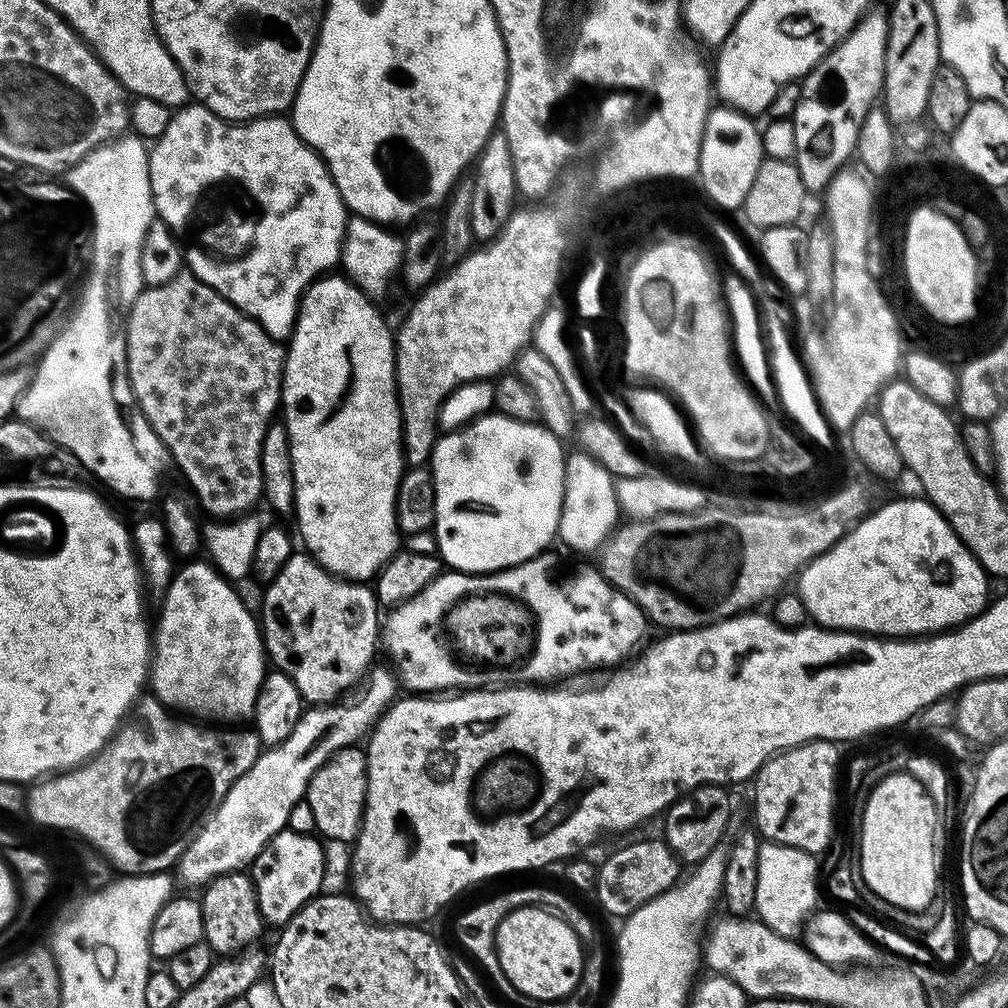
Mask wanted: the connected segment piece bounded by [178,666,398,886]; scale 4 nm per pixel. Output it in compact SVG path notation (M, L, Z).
M373 667L363 685L364 693L357 698L356 704L333 702L309 707L298 726L294 726L290 738L261 751L254 766L230 786L226 798L209 816L203 830L180 855L181 878L188 884L207 886L222 874L247 869L270 838L289 827L291 811L305 799L308 783L317 770L337 754L359 745L356 743L360 739L361 743L371 733L385 708L397 699L398 680L393 673L392 676L384 668Z

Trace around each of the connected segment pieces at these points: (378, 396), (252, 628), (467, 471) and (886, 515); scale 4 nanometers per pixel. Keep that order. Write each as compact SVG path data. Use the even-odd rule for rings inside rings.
M324 274L319 278L312 281L308 288L306 288L304 295L300 300L299 312L296 318L295 328L292 331L292 335L286 344L286 355L284 357L284 384L280 388L280 402L282 405L282 423L285 428L288 429L288 440L289 440L289 454L291 458L291 468L293 470L293 484L294 484L294 516L296 518L296 524L298 526L298 532L303 542L308 546L307 551L313 556L313 559L320 565L322 565L332 575L338 575L342 578L349 579L353 582L366 582L372 577L375 577L379 573L380 569L388 563L389 560L397 553L398 538L400 539L400 531L398 527L398 520L396 518L396 500L398 496L398 487L400 485L400 479L404 473L404 432L403 422L400 418L400 406L399 398L396 393L396 342L394 339L393 329L388 329L386 321L380 317L380 312L375 308L373 301L368 295L364 293L360 288L357 288L351 280L348 279L347 275L339 274L340 276L332 276L336 274Z
M196 558L196 559L193 559L191 562L185 563L185 564L188 564L185 566L185 568L177 567L175 569L171 582L168 583L168 587L166 589L166 595L163 597L163 599L165 598L164 609L162 609L160 612L160 621L158 621L157 624L154 624L154 663L151 665L151 668L150 668L150 688L151 688L151 691L154 693L156 699L163 702L166 705L166 707L169 708L169 710L179 710L181 713L191 714L193 717L196 717L196 718L204 718L200 716L209 716L209 718L212 719L209 721L212 721L212 722L228 722L224 720L244 720L247 718L247 716L249 719L249 717L251 717L253 713L255 713L256 711L256 699L258 698L258 694L260 693L260 687L262 686L262 682L264 681L264 677L266 675L266 667L264 668L264 664L266 665L266 653L264 650L264 637L262 635L262 628L261 628L261 625L258 623L257 617L255 620L255 618L252 617L251 610L248 609L247 606L244 605L242 601L240 601L239 594L236 593L235 590L232 589L230 585L228 585L231 583L229 583L229 581L225 579L225 577L221 575L221 573L217 571L217 569L213 567L211 563L208 563L209 565L203 564L203 562L198 559L199 558Z
M485 414L467 423L456 431L445 431L436 440L431 450L430 469L432 472L433 490L435 492L435 523L436 548L439 559L444 560L449 569L457 572L497 572L509 568L522 560L532 560L541 555L540 552L552 539L557 539L560 530L560 511L564 501L564 466L566 463L565 449L560 449L561 437L548 431L540 422L515 420L499 414Z
M927 499L920 500L892 500L889 504L884 504L863 517L846 535L841 538L832 548L826 549L821 556L815 556L809 564L804 565L798 573L800 588L798 595L806 606L809 617L817 625L825 628L834 628L837 630L851 630L854 632L863 632L865 634L879 634L884 638L919 638L929 634L935 634L945 631L949 626L959 625L965 620L971 620L972 617L984 611L990 603L988 596L988 582L990 576L984 571L982 565L976 560L967 546L956 536L955 530L948 524L948 520L943 513L928 502Z

